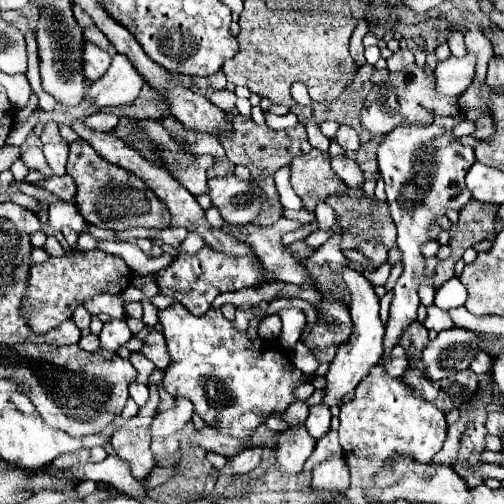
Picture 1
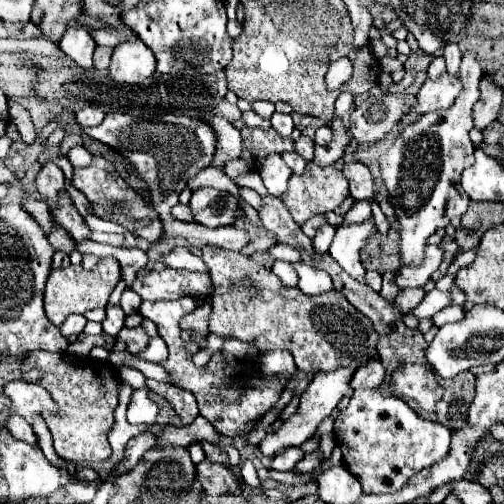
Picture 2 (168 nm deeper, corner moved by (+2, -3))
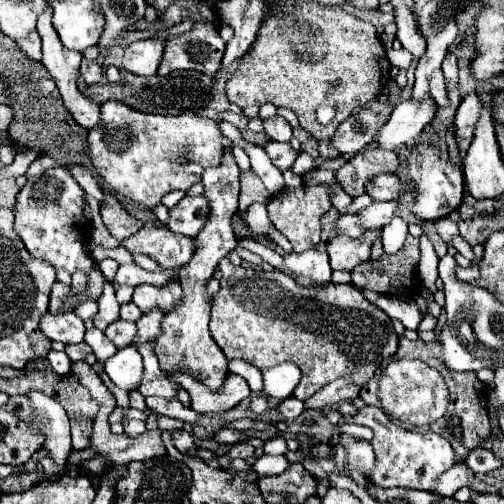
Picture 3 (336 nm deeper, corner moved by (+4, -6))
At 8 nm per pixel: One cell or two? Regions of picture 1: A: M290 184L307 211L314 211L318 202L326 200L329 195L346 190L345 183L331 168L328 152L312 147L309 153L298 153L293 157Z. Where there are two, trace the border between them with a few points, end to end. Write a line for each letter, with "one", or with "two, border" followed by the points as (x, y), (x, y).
A: one

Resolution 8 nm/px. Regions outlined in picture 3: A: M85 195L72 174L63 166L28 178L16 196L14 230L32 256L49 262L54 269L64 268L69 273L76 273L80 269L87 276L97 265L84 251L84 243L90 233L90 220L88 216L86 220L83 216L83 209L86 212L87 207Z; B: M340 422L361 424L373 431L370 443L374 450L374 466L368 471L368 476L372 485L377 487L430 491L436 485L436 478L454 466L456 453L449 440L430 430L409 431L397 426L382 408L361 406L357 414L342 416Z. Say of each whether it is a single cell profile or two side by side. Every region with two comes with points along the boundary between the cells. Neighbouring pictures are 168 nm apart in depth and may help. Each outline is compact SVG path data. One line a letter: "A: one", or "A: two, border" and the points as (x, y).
A: one
B: one

